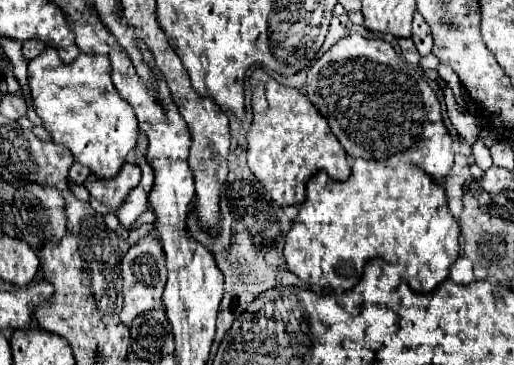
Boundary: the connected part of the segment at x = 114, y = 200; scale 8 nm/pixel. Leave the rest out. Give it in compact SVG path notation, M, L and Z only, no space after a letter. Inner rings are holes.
M126 162L120 172L110 180L96 178L96 174L90 174L84 182L90 192L90 206L100 214L116 212L126 194L138 186L140 174L140 166L132 162Z

